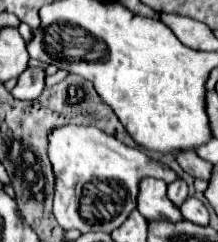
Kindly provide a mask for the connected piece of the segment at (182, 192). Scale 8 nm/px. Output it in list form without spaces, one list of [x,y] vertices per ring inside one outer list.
[[[177,180],[177,182],[169,184],[169,200],[177,208],[181,208],[181,202],[185,202],[185,198],[187,198],[187,184],[183,180]]]

